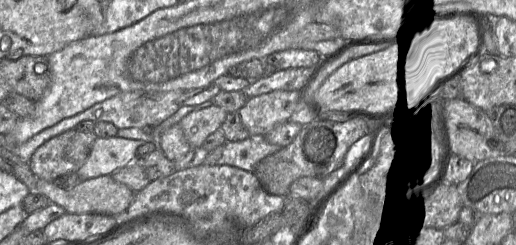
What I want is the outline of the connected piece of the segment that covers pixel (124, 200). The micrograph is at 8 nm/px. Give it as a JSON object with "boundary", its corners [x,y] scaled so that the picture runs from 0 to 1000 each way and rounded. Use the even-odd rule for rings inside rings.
{"boundary":[[[66,710],[70,792],[89,800],[99,829],[122,845],[134,869],[188,869],[203,878],[229,878],[242,861],[258,820],[260,780],[244,755],[223,739],[215,714],[200,714],[169,735],[140,771],[118,771],[101,739],[89,739]]]}

